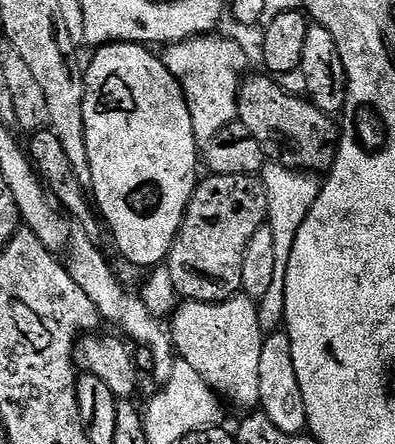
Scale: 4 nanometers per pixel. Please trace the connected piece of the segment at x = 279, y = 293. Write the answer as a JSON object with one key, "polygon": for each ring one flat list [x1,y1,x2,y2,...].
{"polygon":[[265,163,264,169,258,173,264,182,268,218,266,224,270,228,270,247,278,253,280,268,273,273,271,283,263,298,257,301,258,322,265,335,277,332,283,327,285,316,285,272,290,266,290,250,294,250,294,238,298,238,298,230,302,230,302,222,310,214,314,202,320,193,321,177,315,171,300,171,286,166]]}

